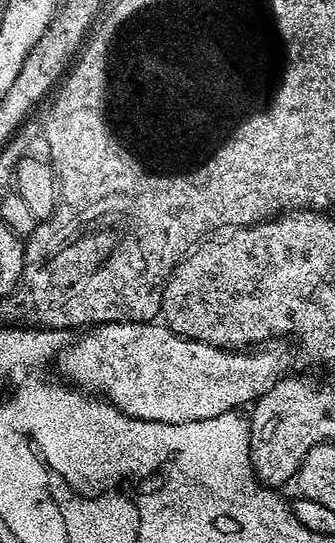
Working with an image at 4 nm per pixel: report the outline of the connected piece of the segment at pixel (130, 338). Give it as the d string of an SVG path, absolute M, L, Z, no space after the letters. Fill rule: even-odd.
M154 321L103 322L84 329L80 334L83 335L72 346L64 345L58 355L64 376L72 378L67 380L84 391L102 396L116 410L131 418L156 424L182 426L193 420L209 420L236 408L243 408L239 406L246 402L247 405L254 403L256 398L269 392L269 388L273 388L281 374L279 368L283 356L275 344L267 344L262 348L222 350L219 346L183 338L168 330L166 325L156 324Z

